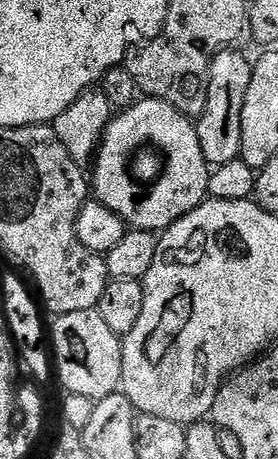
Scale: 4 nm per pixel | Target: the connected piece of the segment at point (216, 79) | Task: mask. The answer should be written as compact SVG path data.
M240 48L220 50L212 59L206 108L195 123L198 144L202 144L202 156L212 168L230 164L240 157L242 148L242 104L246 104L246 88L250 88L253 63L236 49Z

